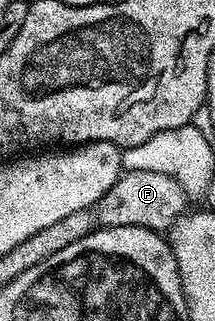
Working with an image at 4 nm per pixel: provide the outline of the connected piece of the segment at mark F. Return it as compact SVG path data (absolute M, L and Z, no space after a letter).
M125 170L121 177L101 197L95 209L102 227L134 226L158 232L168 232L187 213L187 195L181 183L163 172L135 172Z

